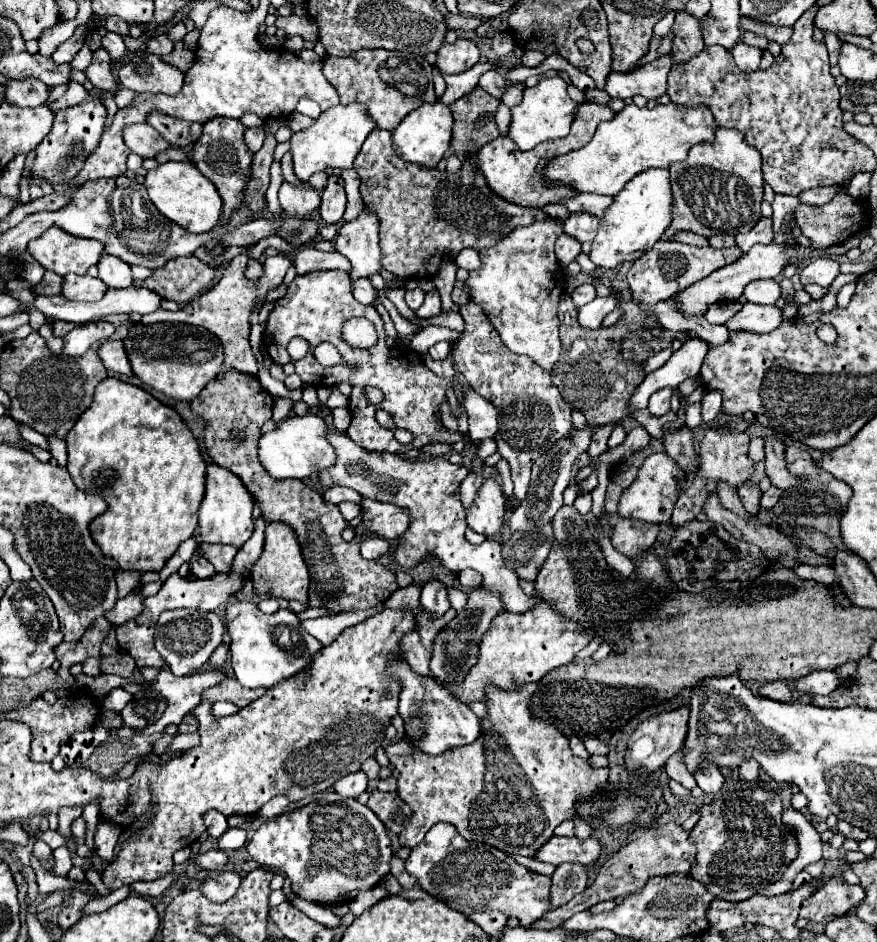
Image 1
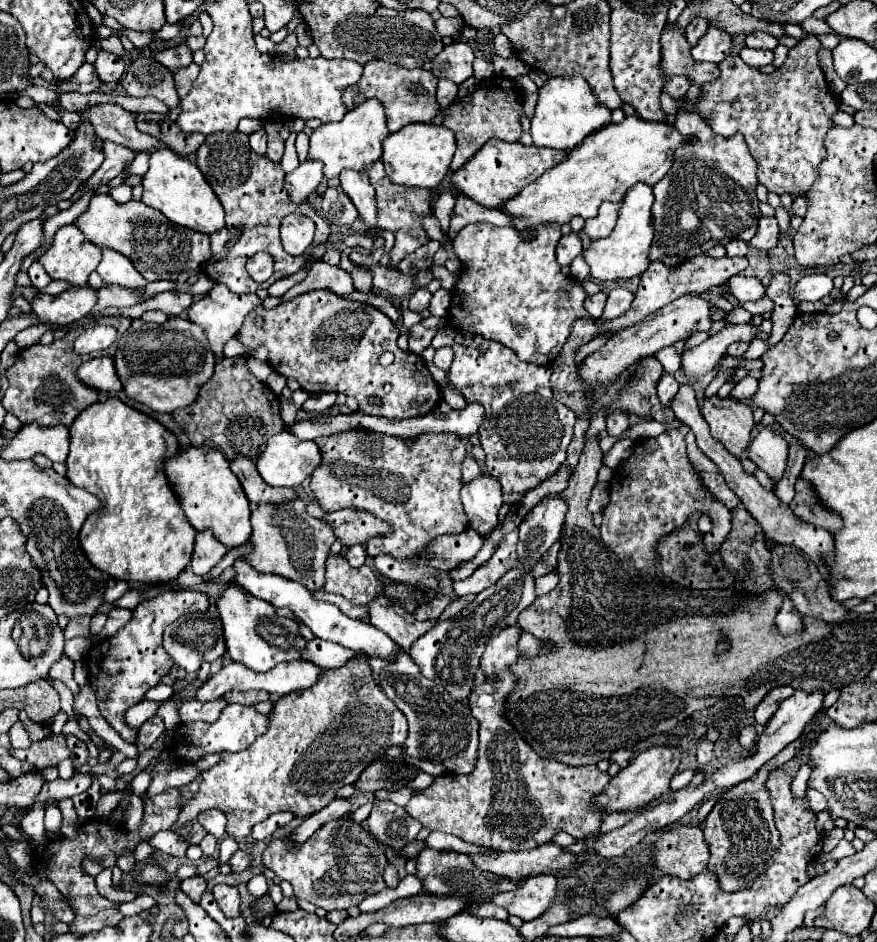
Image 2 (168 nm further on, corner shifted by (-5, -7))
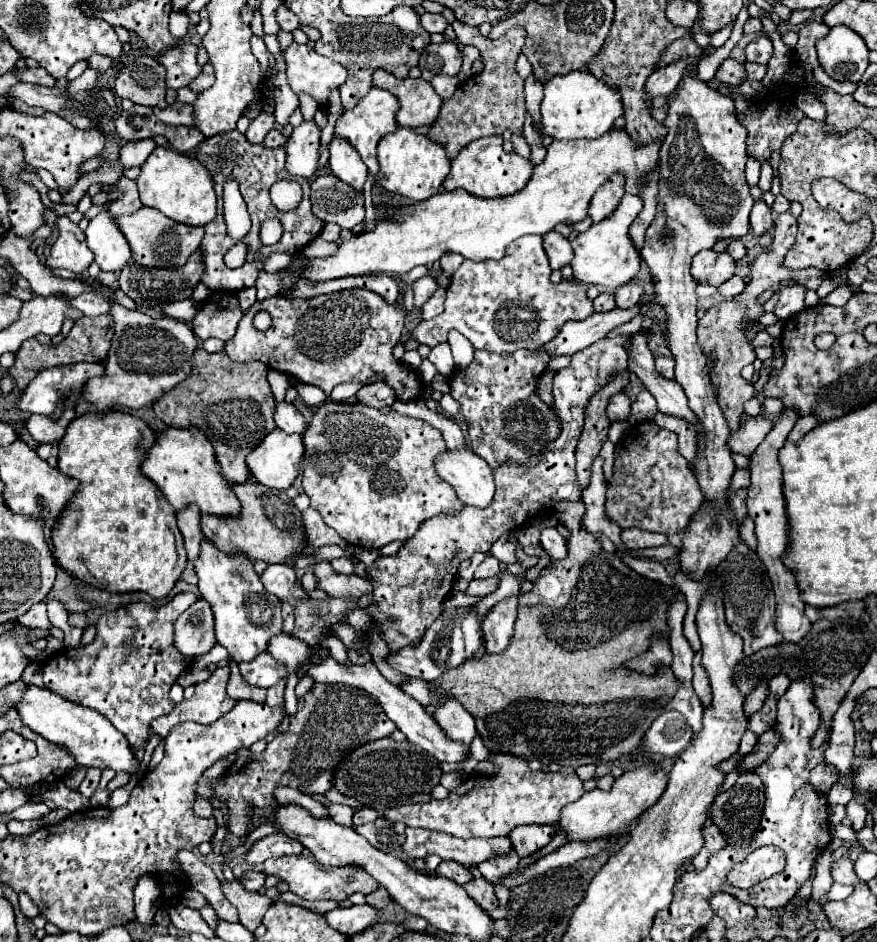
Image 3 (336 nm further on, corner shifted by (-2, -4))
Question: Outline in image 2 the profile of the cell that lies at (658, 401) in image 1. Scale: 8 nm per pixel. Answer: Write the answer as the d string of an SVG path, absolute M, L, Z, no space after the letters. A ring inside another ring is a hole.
M663 375L661 381L657 383L657 395L659 395L659 401L663 407L669 407L669 403L673 401L673 397L677 395L677 389L679 389L679 383L673 375Z

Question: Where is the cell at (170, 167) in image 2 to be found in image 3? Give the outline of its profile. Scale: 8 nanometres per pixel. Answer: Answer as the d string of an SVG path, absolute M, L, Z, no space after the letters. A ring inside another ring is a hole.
M156 146L154 152L140 166L140 176L136 178L140 200L148 208L156 208L164 216L188 224L188 226L206 226L216 218L216 192L214 180L208 168L192 156L174 152L164 146Z

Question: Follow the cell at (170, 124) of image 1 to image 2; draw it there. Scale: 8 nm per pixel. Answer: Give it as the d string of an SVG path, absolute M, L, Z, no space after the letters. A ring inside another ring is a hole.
M139 113L137 127L141 127L141 131L147 131L149 135L157 137L165 147L169 147L171 151L175 151L183 157L195 153L197 147L201 147L201 143L205 141L205 135L185 133L167 115L159 115L159 113Z

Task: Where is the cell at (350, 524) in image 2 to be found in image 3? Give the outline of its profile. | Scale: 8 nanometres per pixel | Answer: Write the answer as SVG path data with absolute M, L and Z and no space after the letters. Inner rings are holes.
M314 508L302 512L302 520L304 520L304 534L308 536L306 538L308 546L304 548L304 556L310 556L316 548L324 544L340 544L340 536L336 534L336 530L328 528L322 522L322 516Z

